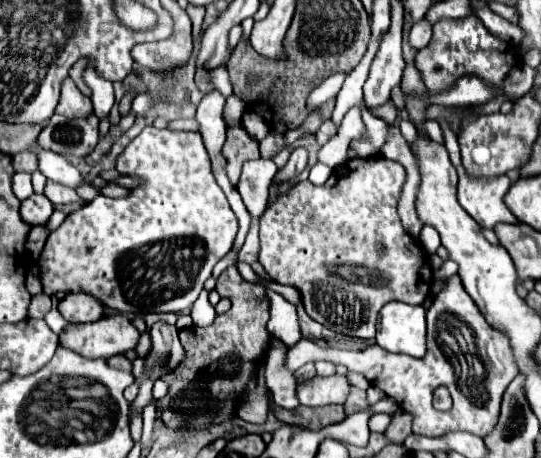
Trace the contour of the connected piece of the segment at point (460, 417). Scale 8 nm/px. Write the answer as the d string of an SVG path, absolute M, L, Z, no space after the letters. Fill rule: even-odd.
M452 276L446 288L438 296L434 296L426 318L428 350L424 358L392 354L382 350L378 344L372 344L362 352L352 352L340 348L322 350L310 340L300 340L288 350L286 368L290 372L296 372L306 362L316 360L344 364L348 370L364 374L372 386L382 388L386 396L396 400L398 408L410 412L414 416L414 434L438 438L448 434L450 430L468 430L472 434L486 436L498 422L500 400L506 386L518 374L518 366L510 348L510 338L506 336L506 332L500 332L486 322L484 314L468 296L458 276ZM460 336L468 336L468 344L462 344L464 340ZM438 386L446 386L452 394L454 406L450 412L440 412L432 408L432 394Z

